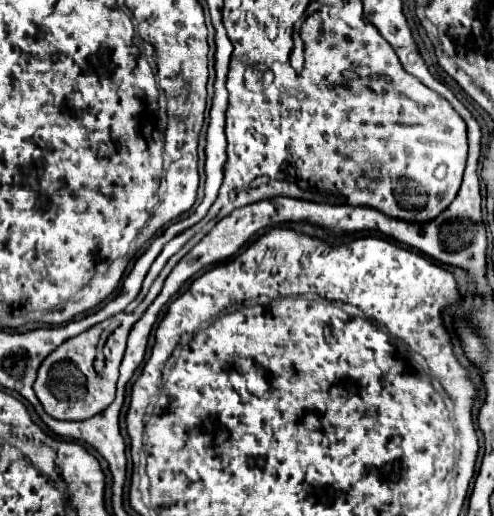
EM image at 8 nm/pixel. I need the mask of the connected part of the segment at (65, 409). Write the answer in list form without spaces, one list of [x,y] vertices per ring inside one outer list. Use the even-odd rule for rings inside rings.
[[[168,244],[164,248],[164,252],[154,260],[152,268],[148,270],[142,290],[138,294],[138,298],[120,314],[92,326],[90,330],[66,340],[62,346],[58,346],[40,366],[38,370],[38,378],[34,382],[34,392],[40,400],[40,404],[44,406],[46,414],[50,414],[56,420],[68,420],[68,422],[80,422],[80,420],[88,420],[96,414],[100,414],[106,406],[110,406],[110,402],[114,400],[114,392],[116,392],[116,380],[118,380],[118,366],[122,362],[124,350],[126,350],[126,338],[130,328],[134,326],[134,308],[144,300],[144,296],[148,294],[152,282],[156,280],[156,276],[160,274],[160,270],[164,268],[164,264],[170,260],[172,256],[168,256]],[[70,362],[76,366],[76,370],[82,374],[82,378],[70,378]]]

